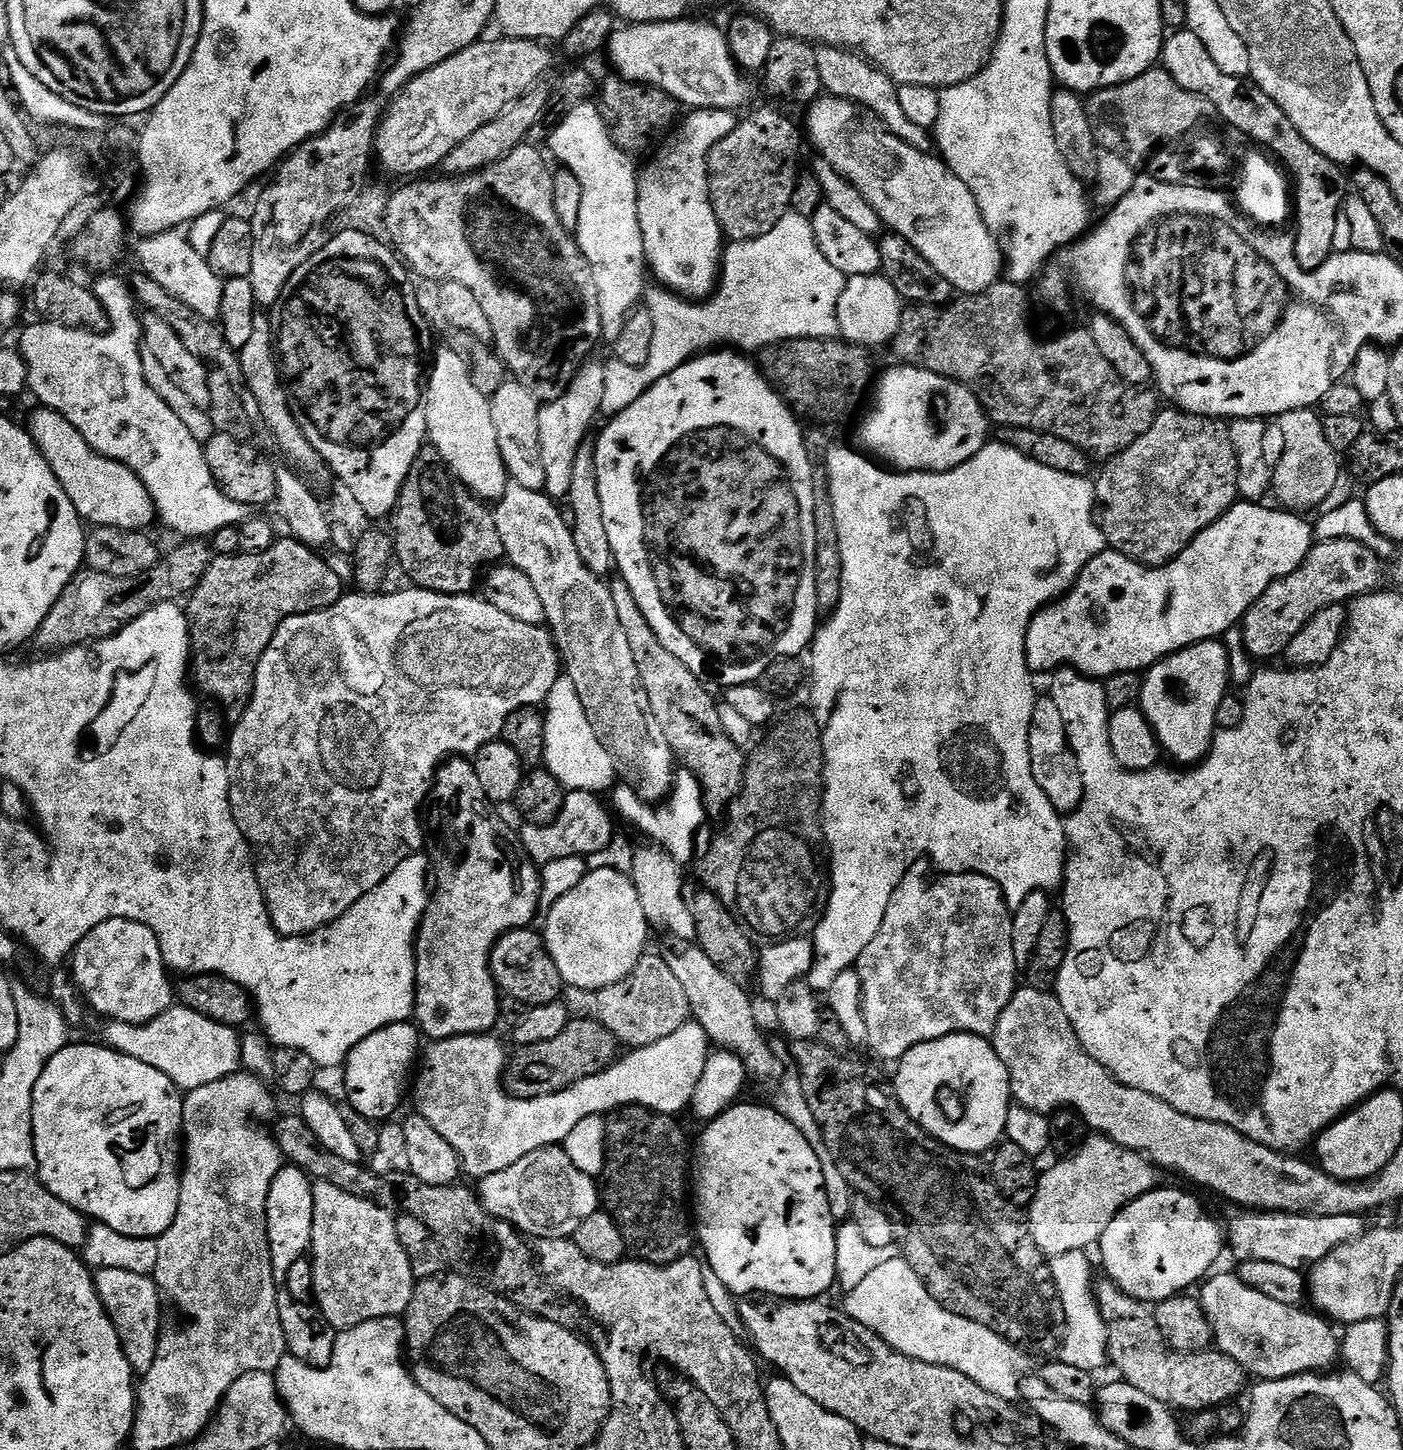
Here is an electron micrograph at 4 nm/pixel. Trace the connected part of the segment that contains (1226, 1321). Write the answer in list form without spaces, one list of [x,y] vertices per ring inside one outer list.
[[[1209,1275],[1203,1281],[1198,1299],[1212,1327],[1215,1347],[1241,1364],[1249,1377],[1256,1376],[1257,1381],[1281,1380],[1304,1372],[1323,1373],[1341,1359],[1340,1340],[1323,1315],[1274,1302],[1274,1298],[1258,1294],[1258,1290],[1250,1290],[1239,1275],[1216,1275]]]

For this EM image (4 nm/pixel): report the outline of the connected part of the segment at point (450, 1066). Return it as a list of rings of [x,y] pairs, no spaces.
[[[689,1022],[678,1026],[678,1030],[670,1034],[670,1038],[662,1038],[662,1042],[654,1042],[645,1048],[631,1049],[627,1053],[629,1056],[621,1055],[604,1072],[584,1076],[578,1083],[558,1094],[542,1098],[518,1098],[508,1093],[502,1079],[510,1059],[509,1053],[504,1053],[503,1046],[494,1037],[492,1034],[455,1036],[429,1043],[414,1076],[415,1111],[426,1118],[426,1122],[430,1122],[430,1126],[434,1126],[434,1130],[438,1130],[438,1134],[442,1134],[446,1142],[450,1142],[450,1146],[454,1146],[465,1177],[483,1178],[498,1174],[506,1170],[506,1166],[514,1166],[514,1162],[526,1158],[526,1154],[534,1154],[534,1150],[563,1145],[570,1130],[574,1130],[574,1126],[578,1126],[582,1118],[612,1114],[629,1106],[648,1108],[652,1112],[680,1114],[683,1108],[685,1111],[691,1105],[692,1095],[710,1055],[710,1041],[706,1030],[698,1023]]]

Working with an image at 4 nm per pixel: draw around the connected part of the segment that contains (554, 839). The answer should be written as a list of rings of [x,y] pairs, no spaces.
[[[569,791],[567,795],[565,795],[564,798],[564,805],[562,806],[562,810],[558,814],[558,818],[554,818],[554,822],[550,822],[546,826],[534,826],[533,824],[524,824],[523,827],[521,827],[521,832],[520,832],[520,844],[519,847],[522,849],[524,847],[524,852],[526,855],[529,856],[531,863],[536,866],[543,866],[546,864],[549,864],[550,862],[554,862],[558,858],[570,858],[571,856],[583,856],[585,858],[592,858],[592,855],[595,854],[595,852],[600,852],[603,850],[604,847],[607,846],[608,843],[611,842],[612,840],[612,822],[608,818],[608,812],[609,809],[605,807],[606,809],[603,808],[602,805],[600,805],[600,800],[601,797],[599,795],[593,794],[591,792],[574,792],[574,791]]]

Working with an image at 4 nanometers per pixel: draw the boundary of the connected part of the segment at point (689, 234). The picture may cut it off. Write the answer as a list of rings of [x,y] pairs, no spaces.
[[[717,108],[692,110],[687,115],[688,117],[684,116],[675,131],[667,137],[669,140],[657,150],[656,157],[645,168],[639,169],[636,182],[638,218],[644,235],[644,259],[651,275],[653,272],[660,279],[657,281],[669,292],[699,302],[711,296],[718,283],[720,265],[726,247],[726,237],[720,230],[720,223],[714,214],[714,206],[710,202],[708,155],[715,144],[722,142],[726,134],[736,129],[738,116],[735,111],[727,112]]]

